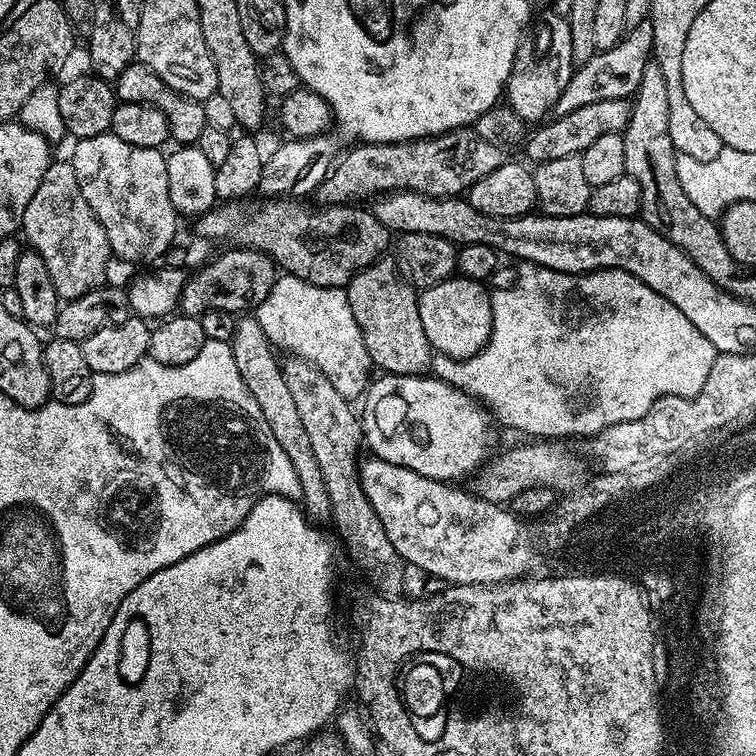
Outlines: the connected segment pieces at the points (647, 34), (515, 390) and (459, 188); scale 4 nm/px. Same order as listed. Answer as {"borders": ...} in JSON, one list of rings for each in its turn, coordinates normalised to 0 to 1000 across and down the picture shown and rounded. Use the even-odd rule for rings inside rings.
{"borders":[[[[861,25],[829,38],[819,58],[790,67],[788,73],[758,94],[754,108],[749,108],[749,119],[743,119],[743,130],[738,130],[734,152],[747,153],[754,151],[754,146],[765,146],[765,140],[780,140],[780,135],[796,135],[807,130],[831,132],[840,127],[844,108],[849,108],[849,97],[862,79],[864,61],[865,34]]],[[[693,347],[687,351],[681,376],[651,386],[651,435],[639,463],[631,471],[615,476],[573,470],[569,492],[575,501],[590,505],[635,530],[647,546],[657,557],[661,554],[669,565],[679,566],[683,571],[694,571],[698,575],[694,578],[698,579],[718,579],[728,583],[751,579],[746,577],[782,579],[817,558],[839,558],[849,553],[849,548],[860,542],[862,533],[877,524],[921,524],[929,516],[929,511],[934,511],[934,500],[939,500],[939,484],[944,484],[948,470],[939,447],[934,447],[934,442],[929,442],[929,437],[923,437],[923,431],[918,431],[918,426],[913,426],[913,421],[907,421],[907,415],[902,415],[897,405],[876,394],[876,389],[860,384],[860,378],[854,378],[831,360],[816,354],[794,354],[788,360],[774,360],[761,365],[753,360],[734,360],[710,349]]],[[[624,167],[557,185],[520,190],[472,189],[462,196],[466,197],[440,216],[434,231],[418,247],[415,265],[419,271],[481,267],[485,259],[497,262],[515,254],[552,254],[581,265],[608,262],[627,241],[632,241],[632,235],[643,235],[643,230],[659,225],[659,220],[669,214],[669,206],[661,202],[665,201],[663,192],[636,180]]]]}

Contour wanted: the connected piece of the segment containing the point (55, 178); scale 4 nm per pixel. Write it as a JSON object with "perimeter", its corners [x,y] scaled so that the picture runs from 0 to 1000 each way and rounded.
{"perimeter":[[[70,214],[63,218],[50,251],[45,251],[45,262],[40,262],[40,272],[34,272],[29,312],[33,319],[37,316],[42,321],[38,324],[56,341],[56,347],[61,347],[61,357],[66,357],[66,368],[71,368],[71,384],[78,389],[81,398],[103,394],[120,381],[131,381],[139,374],[138,358],[143,354],[143,344],[146,345],[140,304],[135,304],[124,278],[119,278],[114,262],[108,262],[108,251],[103,251],[103,235],[98,230],[95,216]]]}

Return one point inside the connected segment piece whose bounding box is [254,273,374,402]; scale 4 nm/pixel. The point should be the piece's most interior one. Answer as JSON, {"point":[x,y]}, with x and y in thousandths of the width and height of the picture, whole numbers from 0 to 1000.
{"point":[418,427]}

